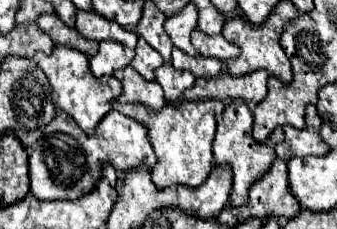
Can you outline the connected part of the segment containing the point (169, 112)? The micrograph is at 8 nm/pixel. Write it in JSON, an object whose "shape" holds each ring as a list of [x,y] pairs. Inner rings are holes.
{"shape":[[[118,100],[112,102],[112,108],[120,114],[134,118],[148,130],[148,138],[152,142],[152,148],[156,152],[156,166],[152,168],[152,182],[158,190],[182,184],[188,188],[196,188],[206,182],[206,178],[212,172],[212,142],[216,134],[216,102],[176,102],[166,104],[164,110],[152,112],[146,106],[134,106],[134,104],[122,104]]]}

